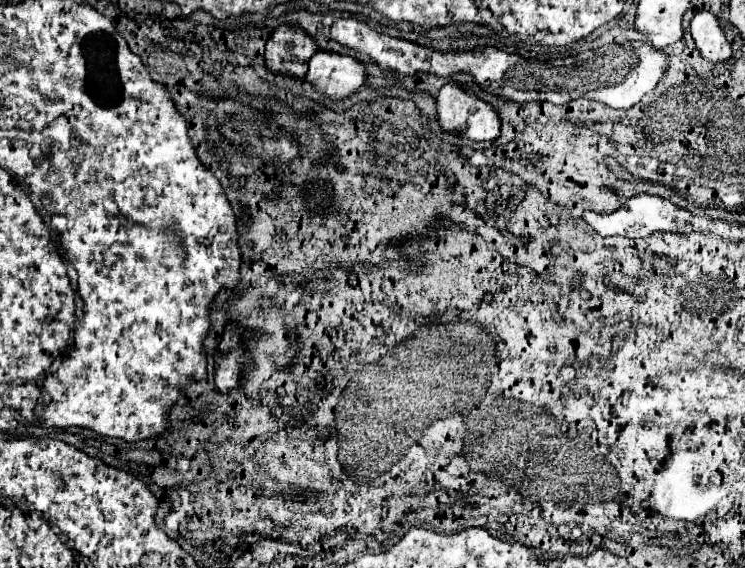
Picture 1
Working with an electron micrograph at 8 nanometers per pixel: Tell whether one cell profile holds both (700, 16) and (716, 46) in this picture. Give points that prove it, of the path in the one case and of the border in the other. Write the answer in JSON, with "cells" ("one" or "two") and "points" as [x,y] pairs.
{"cells":"one","points":[[709,31]]}

